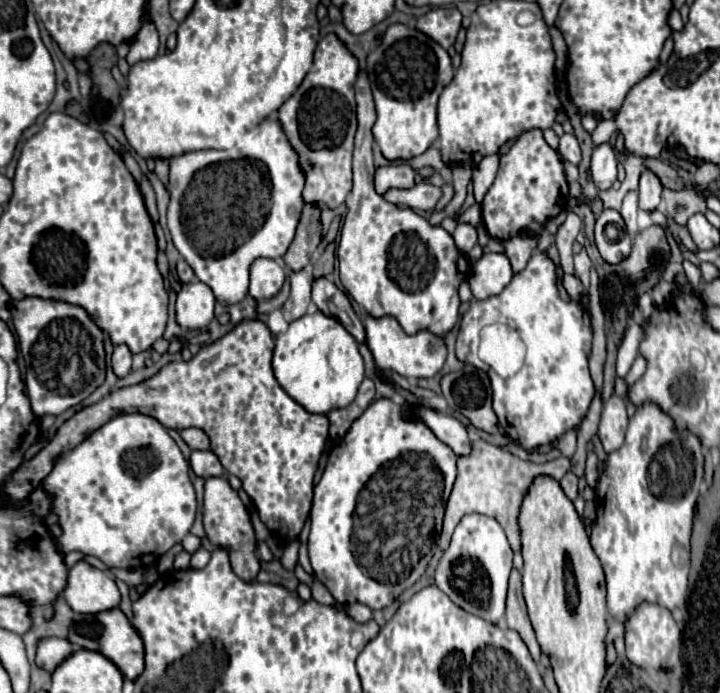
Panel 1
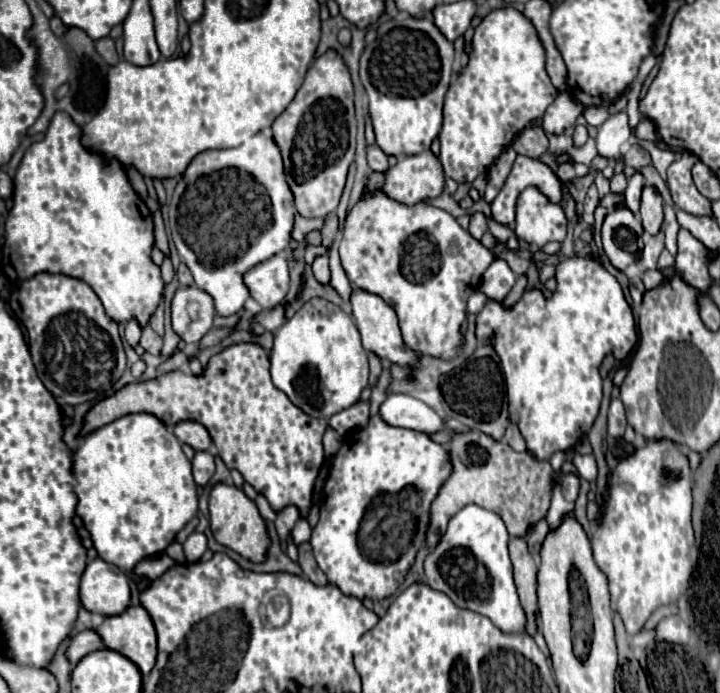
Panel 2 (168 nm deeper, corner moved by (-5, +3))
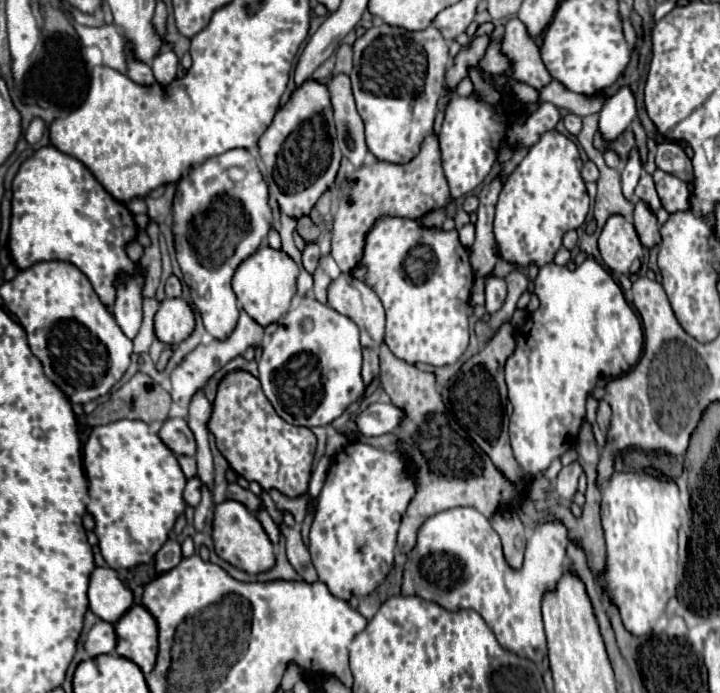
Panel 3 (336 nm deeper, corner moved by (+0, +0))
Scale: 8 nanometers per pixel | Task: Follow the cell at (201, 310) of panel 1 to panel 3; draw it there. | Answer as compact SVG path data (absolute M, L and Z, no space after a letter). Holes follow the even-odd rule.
M166 297L156 313L156 337L168 345L178 345L194 333L196 313L182 297Z

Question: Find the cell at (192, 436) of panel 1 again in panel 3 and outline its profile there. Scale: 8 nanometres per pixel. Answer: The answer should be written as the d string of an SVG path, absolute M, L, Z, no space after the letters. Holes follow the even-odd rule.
M166 419L158 435L176 455L196 455L196 439L184 419Z

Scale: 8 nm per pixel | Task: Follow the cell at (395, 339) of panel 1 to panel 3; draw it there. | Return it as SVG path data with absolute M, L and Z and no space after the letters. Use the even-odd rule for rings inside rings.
M342 273L328 287L328 305L358 325L362 347L378 349L384 343L384 307L364 281Z

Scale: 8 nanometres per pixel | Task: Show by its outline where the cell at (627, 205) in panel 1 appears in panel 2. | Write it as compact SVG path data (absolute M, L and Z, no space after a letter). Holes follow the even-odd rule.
M635 172L629 180L627 180L627 188L625 188L625 206L639 216L639 198L641 198L641 190L643 190L643 174Z

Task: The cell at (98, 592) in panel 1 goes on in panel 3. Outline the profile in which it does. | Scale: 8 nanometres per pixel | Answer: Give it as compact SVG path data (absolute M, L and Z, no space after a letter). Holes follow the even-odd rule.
M96 567L90 575L88 601L90 611L102 621L116 623L132 607L132 591L118 579L110 567Z

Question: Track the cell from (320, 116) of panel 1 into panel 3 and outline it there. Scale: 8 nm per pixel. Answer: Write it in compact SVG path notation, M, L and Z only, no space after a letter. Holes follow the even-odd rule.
M314 79L296 87L260 137L258 147L270 193L276 197L282 213L292 219L310 215L316 201L332 187L342 159L328 87Z

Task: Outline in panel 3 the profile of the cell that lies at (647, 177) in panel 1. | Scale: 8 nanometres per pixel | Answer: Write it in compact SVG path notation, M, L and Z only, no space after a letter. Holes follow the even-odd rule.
M644 201L636 203L634 227L636 227L636 233L638 233L638 237L640 237L644 247L654 247L656 243L660 243L658 219L656 219L656 215L650 211L650 207Z

